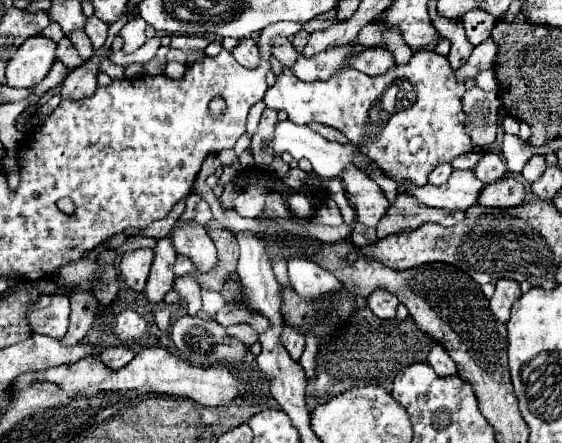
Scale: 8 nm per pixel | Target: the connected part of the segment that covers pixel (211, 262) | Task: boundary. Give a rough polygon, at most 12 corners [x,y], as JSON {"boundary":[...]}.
{"boundary":[[178,219],[170,231],[176,251],[204,273],[218,261],[202,225]]}

